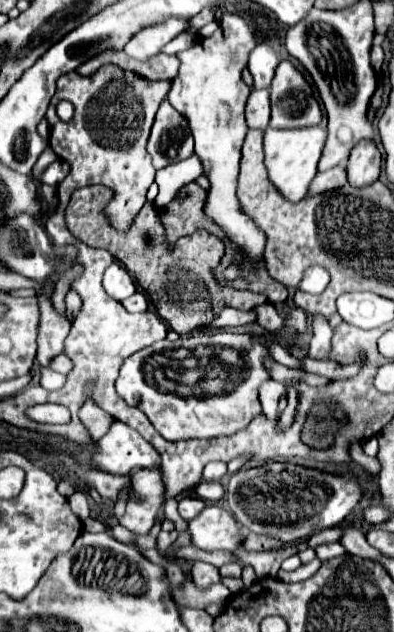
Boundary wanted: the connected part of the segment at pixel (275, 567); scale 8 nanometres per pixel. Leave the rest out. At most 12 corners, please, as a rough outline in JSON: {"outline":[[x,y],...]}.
{"outline":[[295,546],[269,552],[235,552],[245,558],[257,578],[277,578]]}

